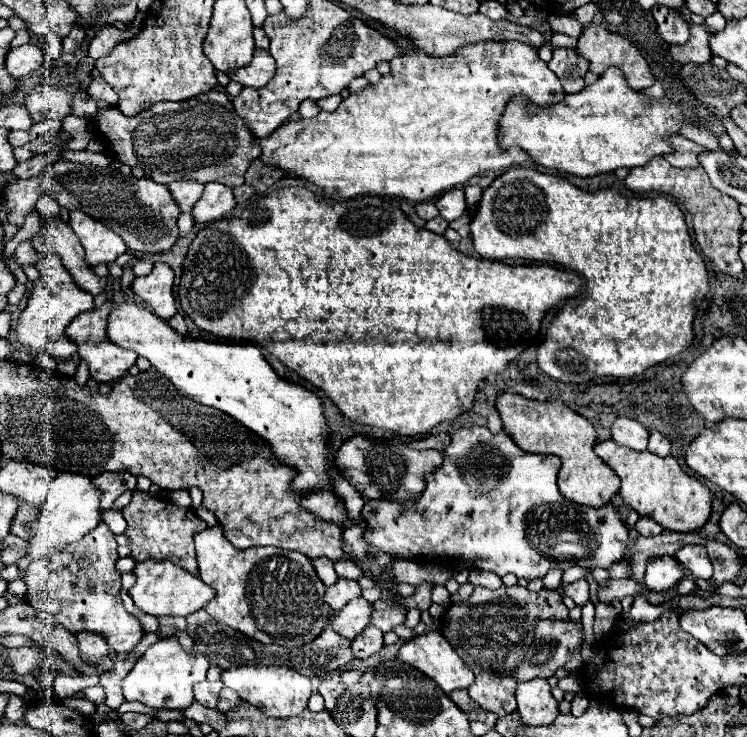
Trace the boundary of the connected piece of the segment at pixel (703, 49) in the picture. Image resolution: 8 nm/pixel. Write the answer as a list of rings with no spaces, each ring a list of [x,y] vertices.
[[[693,24],[693,36],[685,46],[673,46],[671,56],[681,62],[681,64],[703,64],[713,58],[713,52],[709,48],[709,38],[711,32],[707,30],[705,24]]]

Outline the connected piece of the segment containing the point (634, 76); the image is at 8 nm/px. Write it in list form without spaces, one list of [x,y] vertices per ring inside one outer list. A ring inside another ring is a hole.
[[[589,24],[583,28],[583,34],[579,36],[579,44],[577,44],[577,52],[587,58],[591,62],[589,70],[595,72],[595,74],[603,74],[609,66],[619,66],[623,68],[623,72],[627,74],[627,82],[631,84],[631,88],[637,88],[637,90],[643,90],[643,88],[649,88],[653,86],[655,82],[655,76],[651,74],[651,68],[647,64],[647,60],[641,56],[639,48],[629,42],[625,36],[617,34],[617,32],[611,32],[599,24]]]

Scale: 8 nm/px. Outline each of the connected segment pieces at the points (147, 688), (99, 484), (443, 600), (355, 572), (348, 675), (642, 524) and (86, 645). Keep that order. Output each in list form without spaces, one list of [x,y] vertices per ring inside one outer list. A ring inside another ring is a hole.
[[[169,636],[157,640],[153,646],[145,650],[145,654],[137,660],[133,670],[123,680],[123,696],[125,700],[141,702],[149,708],[175,708],[183,710],[193,702],[193,684],[205,680],[209,662],[205,656],[195,656],[183,650],[177,636]]]
[[[103,472],[93,478],[93,484],[101,492],[101,512],[107,512],[123,492],[135,490],[137,480],[129,472]]]
[[[436,585],[433,588],[432,602],[446,607],[450,604],[450,594],[444,586]]]
[[[339,560],[335,562],[335,570],[339,576],[343,578],[351,578],[351,580],[359,580],[363,576],[363,572],[357,568],[357,564],[351,564],[349,560]]]
[[[347,671],[344,672],[340,679],[343,684],[349,688],[350,692],[363,694],[364,697],[371,697],[371,691],[364,691],[364,687],[361,686],[360,679],[363,675],[361,671]]]
[[[639,518],[639,522],[635,524],[635,530],[641,534],[641,536],[657,536],[663,532],[663,528],[651,520],[651,518]]]
[[[79,632],[77,634],[79,640],[79,650],[81,650],[81,658],[87,664],[95,664],[101,658],[105,658],[109,654],[109,646],[103,640],[103,636],[93,634],[93,632]]]

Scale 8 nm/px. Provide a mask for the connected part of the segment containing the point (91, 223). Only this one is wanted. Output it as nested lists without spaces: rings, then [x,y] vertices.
[[[81,210],[69,214],[69,226],[77,234],[81,246],[85,248],[85,260],[89,266],[113,262],[119,254],[127,250],[119,234],[115,234],[113,230],[109,230],[107,226],[93,220]]]

